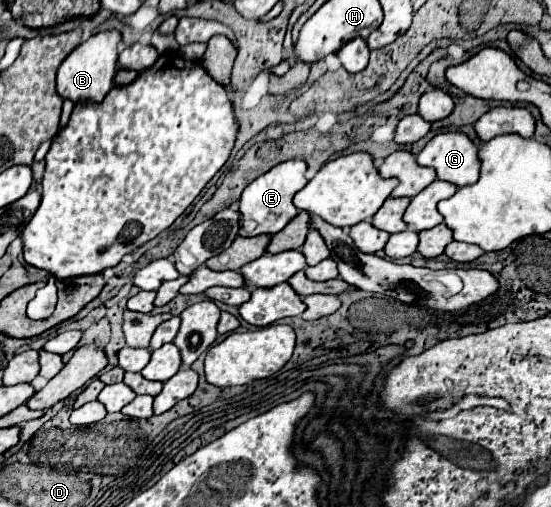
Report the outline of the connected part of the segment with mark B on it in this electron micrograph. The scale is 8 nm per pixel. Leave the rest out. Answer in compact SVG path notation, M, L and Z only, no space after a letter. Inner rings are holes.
M108 31L108 33L98 33L78 45L60 65L58 77L56 77L56 91L62 99L70 99L72 103L86 103L94 101L100 103L106 93L112 89L112 79L116 75L116 59L118 59L118 43L120 43L120 33L118 31Z

